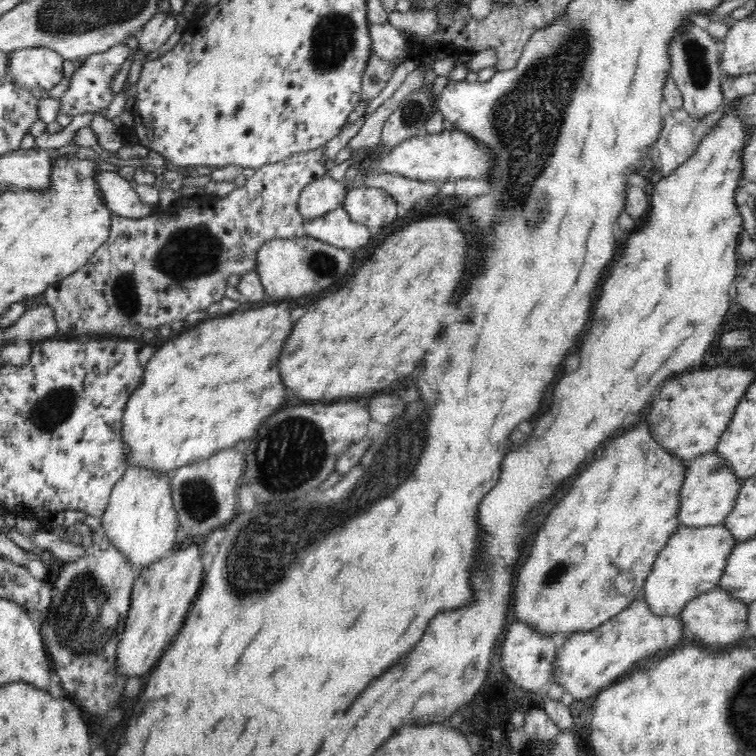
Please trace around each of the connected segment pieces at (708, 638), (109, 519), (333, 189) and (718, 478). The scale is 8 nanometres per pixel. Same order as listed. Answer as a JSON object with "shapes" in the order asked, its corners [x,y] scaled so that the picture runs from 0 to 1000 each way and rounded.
{"shapes":[[[[950,775],[939,779],[931,786],[917,791],[901,807],[899,819],[905,832],[913,833],[923,849],[937,857],[954,857],[976,848],[984,840],[988,840],[989,800],[974,790],[968,790],[963,782]]],[[[172,615],[149,643],[143,671],[134,685],[138,714],[143,713],[183,755],[226,731],[231,720],[238,697],[225,646],[226,627]]],[[[426,233],[402,247],[394,261],[394,278],[402,292],[427,287],[438,278],[452,272],[460,250],[456,239],[444,239]]],[[[947,595],[937,597],[914,608],[905,627],[902,648],[899,648],[898,688],[901,697],[931,698],[931,696],[956,693],[971,673],[981,639],[983,635],[968,626],[963,612],[947,599]]]]}

